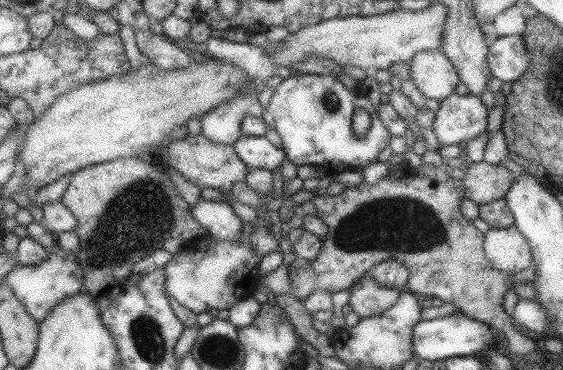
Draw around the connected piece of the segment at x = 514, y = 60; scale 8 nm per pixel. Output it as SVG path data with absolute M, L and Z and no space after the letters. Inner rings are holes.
M521 34L497 37L488 46L486 58L491 76L502 83L513 83L528 67Z

